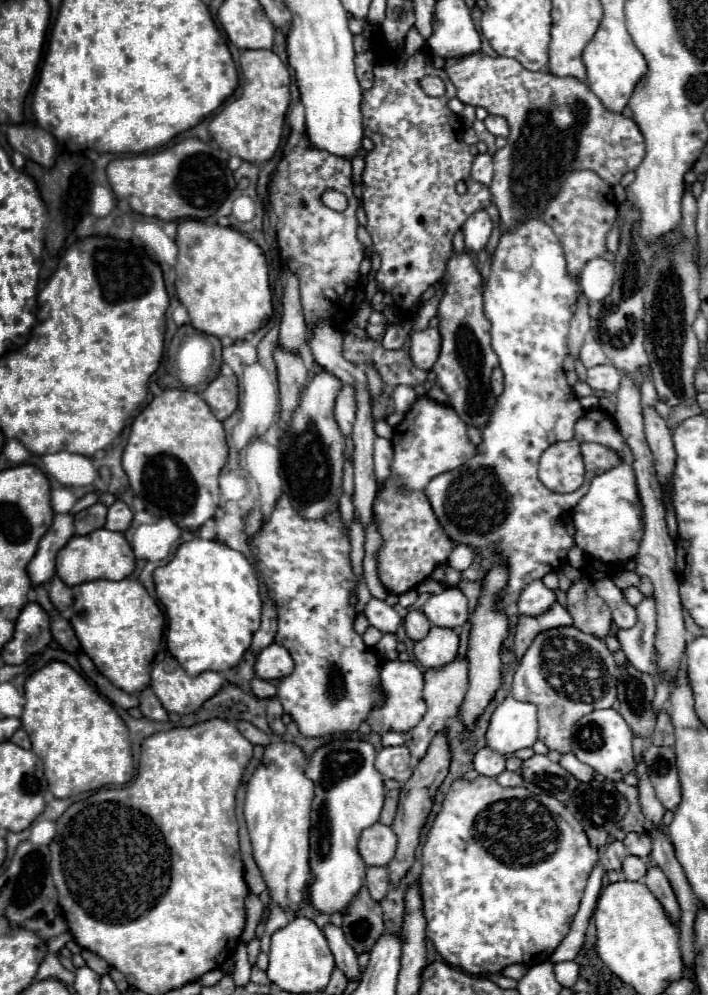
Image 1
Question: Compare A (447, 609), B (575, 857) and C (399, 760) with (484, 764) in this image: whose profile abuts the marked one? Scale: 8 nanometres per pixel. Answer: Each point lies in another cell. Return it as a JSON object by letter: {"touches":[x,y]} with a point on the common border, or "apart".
{"A":"apart","B":{"touches":[487,776]},"C":"apart"}

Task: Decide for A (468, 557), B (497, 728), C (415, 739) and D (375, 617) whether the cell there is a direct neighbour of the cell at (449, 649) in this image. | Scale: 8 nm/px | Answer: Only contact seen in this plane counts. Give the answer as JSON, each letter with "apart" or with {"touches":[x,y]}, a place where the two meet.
{"A":"apart","B":"apart","C":{"touches":[441,667]},"D":"apart"}

